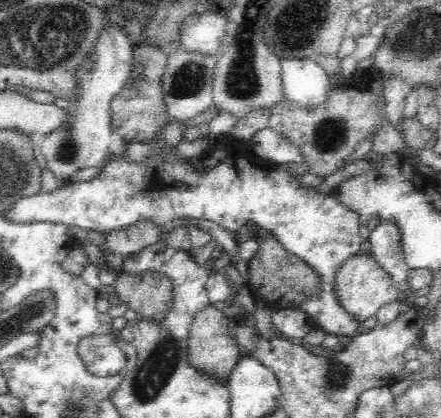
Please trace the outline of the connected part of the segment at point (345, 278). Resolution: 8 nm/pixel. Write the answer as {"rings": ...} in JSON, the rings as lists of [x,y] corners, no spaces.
{"rings":[[[358,253],[356,256],[346,259],[338,267],[336,279],[334,279],[334,292],[346,312],[360,323],[374,317],[382,305],[396,300],[399,294],[399,291],[393,286],[391,277],[368,253]]]}

